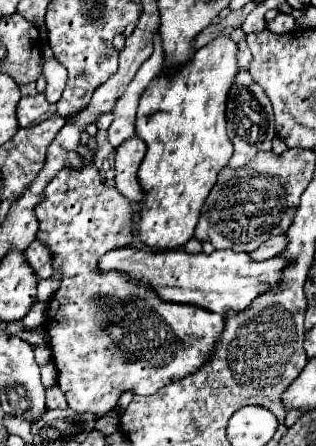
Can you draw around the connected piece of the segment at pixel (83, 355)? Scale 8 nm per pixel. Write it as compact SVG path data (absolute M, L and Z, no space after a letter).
M95 161L81 163L79 169L63 167L43 191L43 201L35 205L39 221L37 241L41 241L53 257L53 275L61 275L59 289L49 301L45 331L49 335L51 359L57 369L57 381L69 407L77 413L93 413L97 417L113 411L123 393L153 395L159 387L199 369L199 363L211 355L219 331L223 331L223 315L205 311L197 305L167 303L155 295L147 283L131 281L121 271L101 271L99 259L111 251L129 247L133 241L131 203L117 189L107 189L101 181Z

